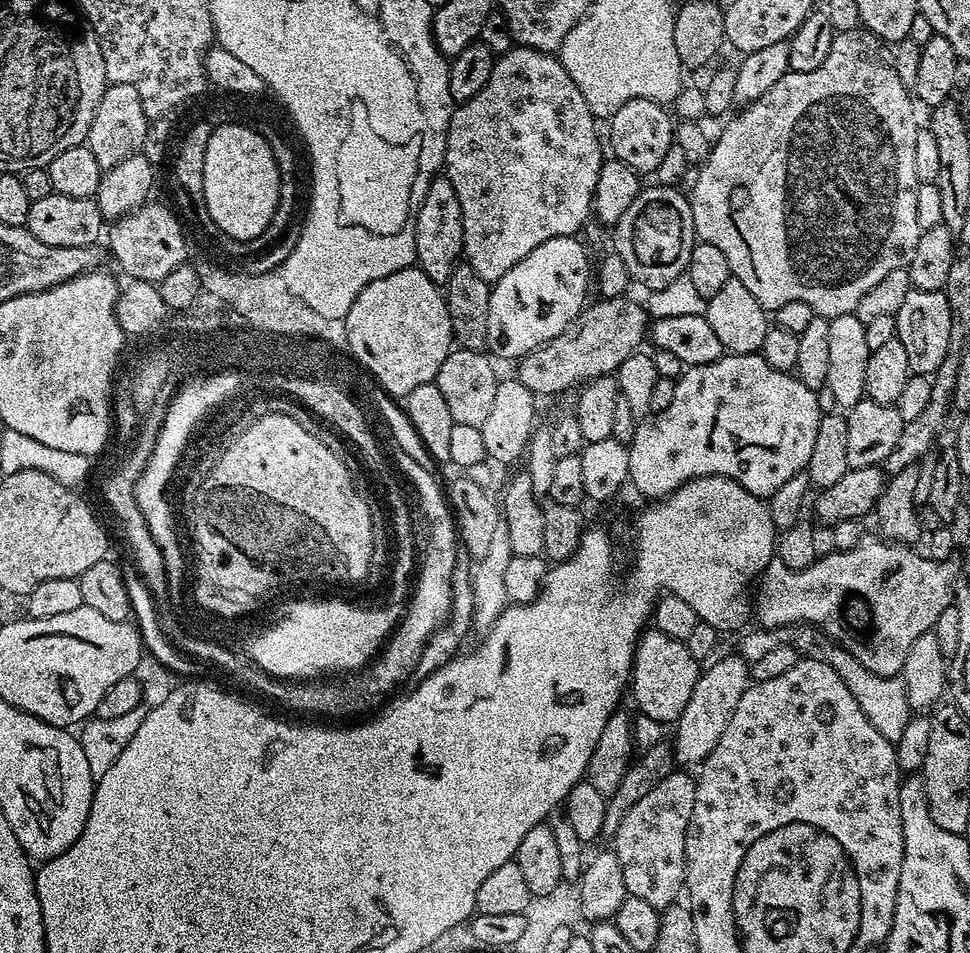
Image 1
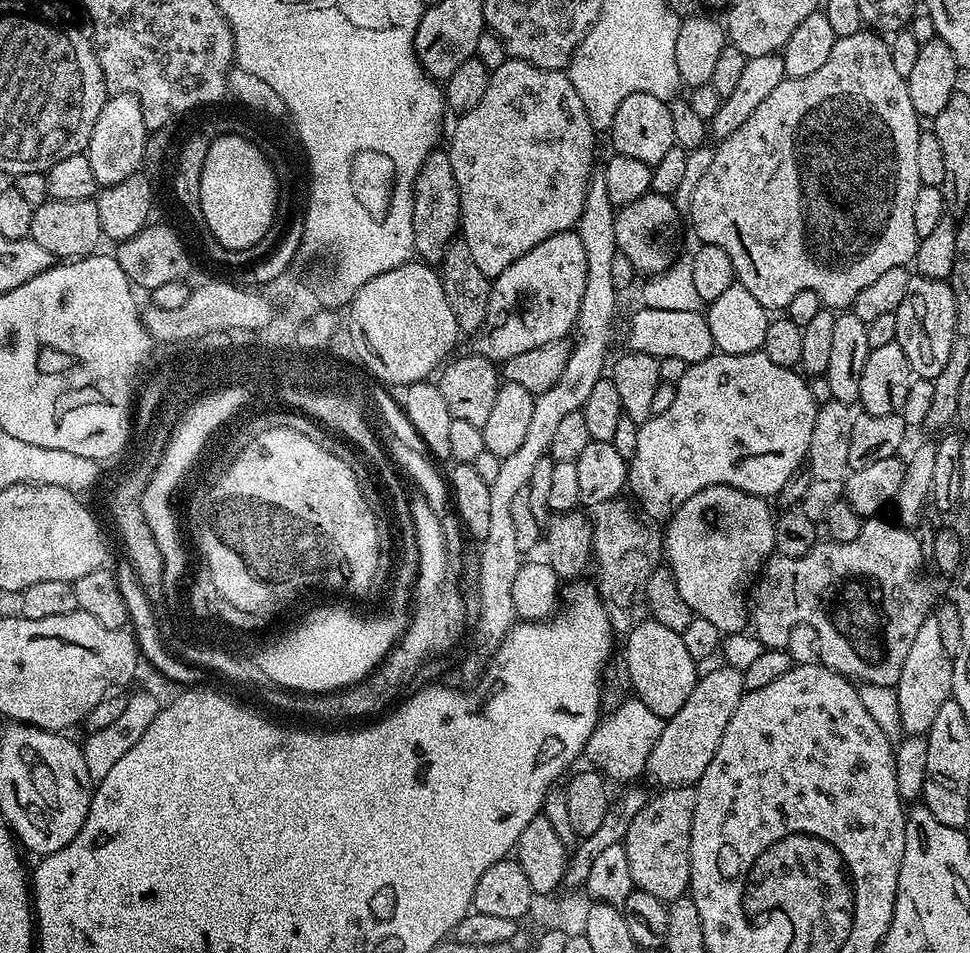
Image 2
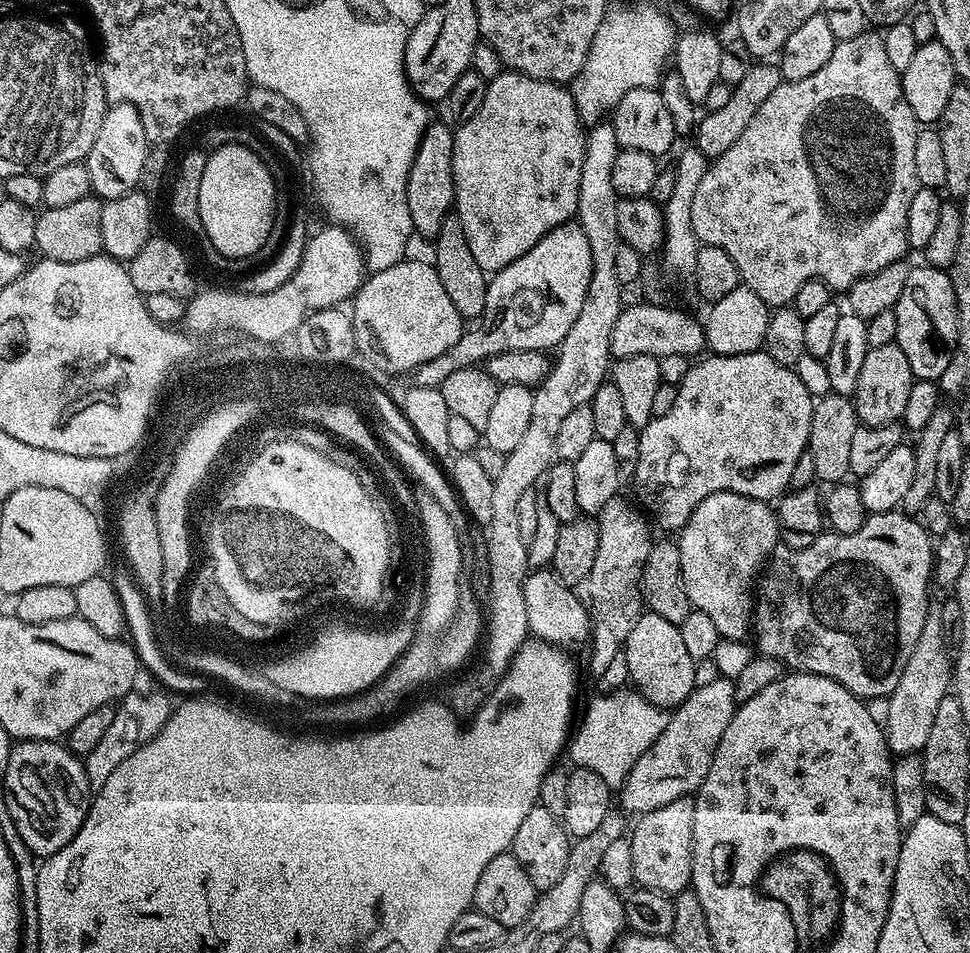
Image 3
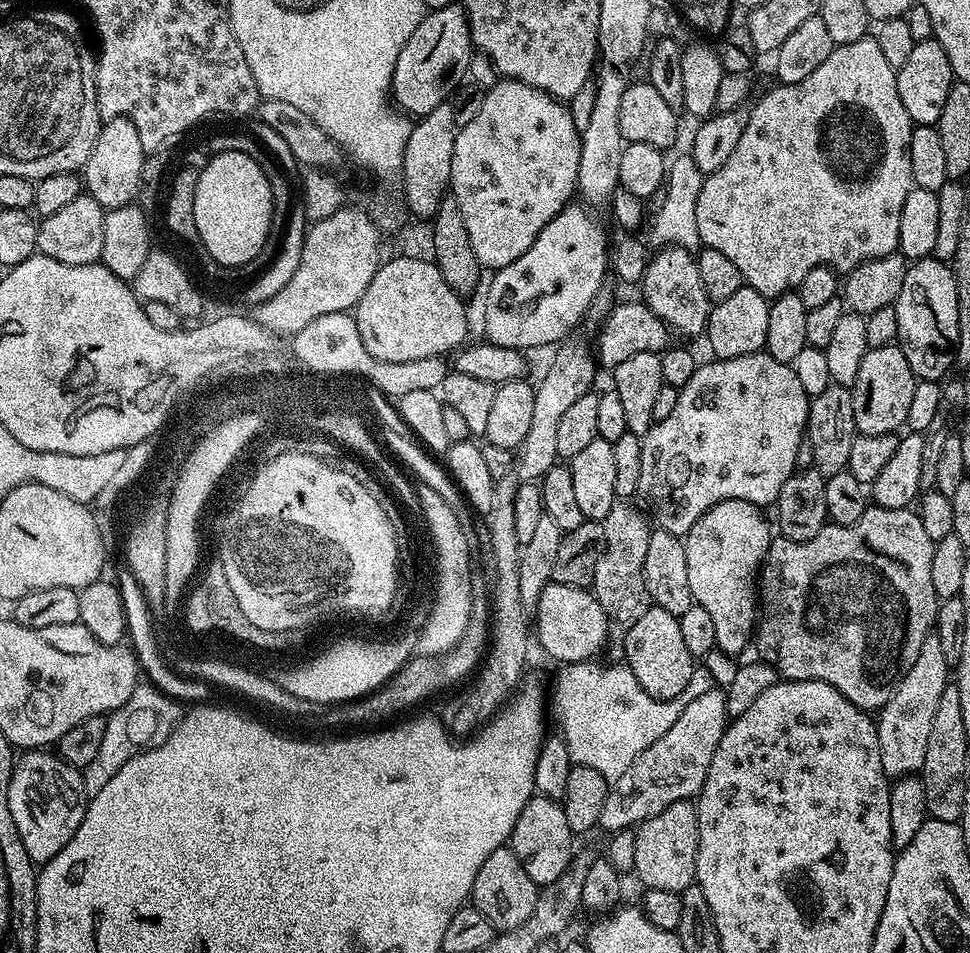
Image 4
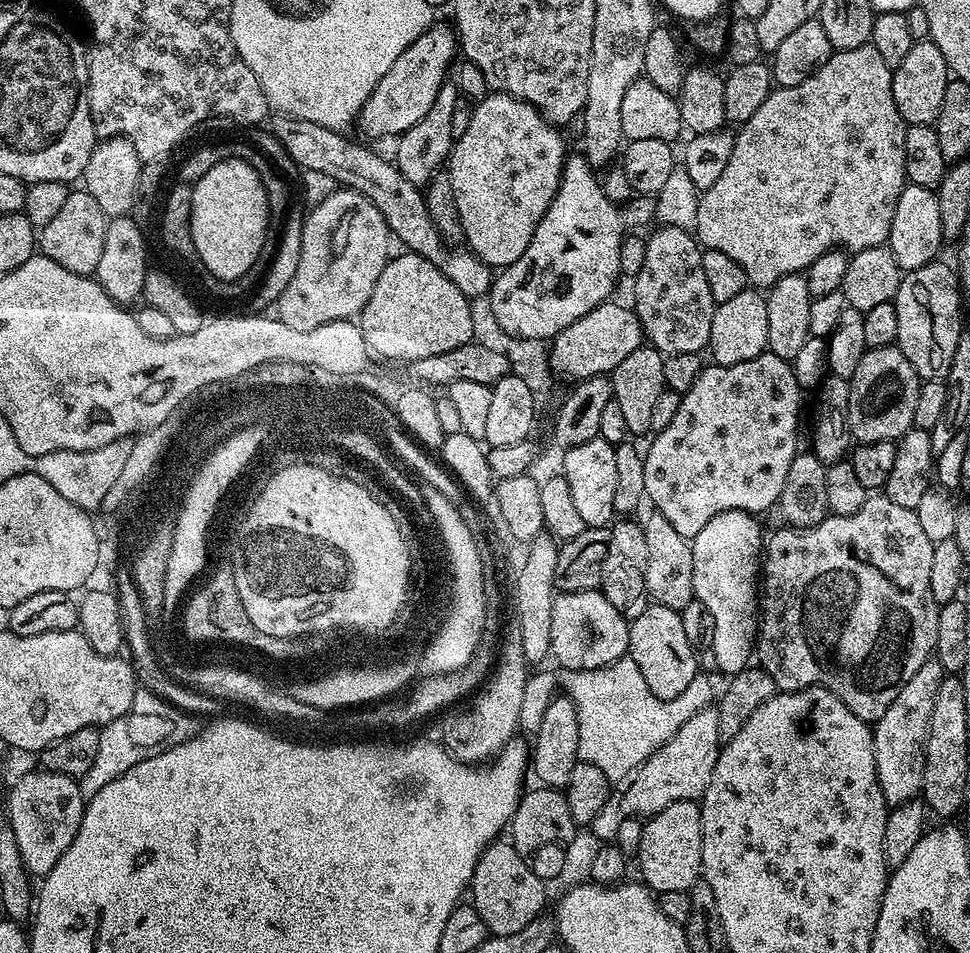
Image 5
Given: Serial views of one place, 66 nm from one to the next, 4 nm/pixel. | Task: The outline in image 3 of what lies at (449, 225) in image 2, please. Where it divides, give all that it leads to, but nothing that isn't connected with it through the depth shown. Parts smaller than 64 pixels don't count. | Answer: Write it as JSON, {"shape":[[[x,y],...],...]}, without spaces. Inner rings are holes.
{"shape":[[[429,123],[420,135],[418,150],[412,159],[406,182],[406,206],[410,206],[412,230],[417,237],[434,238],[442,222],[453,211],[456,202],[456,187],[452,177],[452,155],[454,154],[454,132],[444,124]]]}

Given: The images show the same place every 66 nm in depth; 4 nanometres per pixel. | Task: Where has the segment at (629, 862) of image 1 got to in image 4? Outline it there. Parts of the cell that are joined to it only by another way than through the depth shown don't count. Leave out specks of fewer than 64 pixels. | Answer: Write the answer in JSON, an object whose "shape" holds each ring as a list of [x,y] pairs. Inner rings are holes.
{"shape":[[[692,800],[674,802],[662,814],[644,820],[634,832],[634,876],[644,883],[645,889],[685,892],[696,878],[698,854],[698,818]]]}

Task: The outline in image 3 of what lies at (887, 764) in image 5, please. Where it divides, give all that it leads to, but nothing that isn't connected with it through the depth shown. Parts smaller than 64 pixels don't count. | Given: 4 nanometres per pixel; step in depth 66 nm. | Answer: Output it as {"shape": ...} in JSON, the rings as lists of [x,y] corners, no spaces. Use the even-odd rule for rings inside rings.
{"shape":[[[931,595],[927,604],[926,623],[922,626],[918,645],[902,672],[898,686],[888,697],[889,717],[884,725],[888,749],[893,757],[915,756],[921,753],[934,726],[935,713],[942,698],[949,695],[954,678],[954,664],[942,641],[942,606],[945,597]]]}

